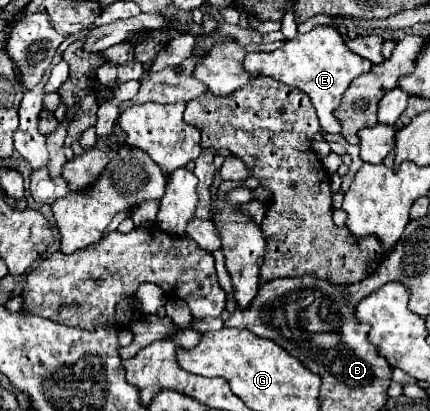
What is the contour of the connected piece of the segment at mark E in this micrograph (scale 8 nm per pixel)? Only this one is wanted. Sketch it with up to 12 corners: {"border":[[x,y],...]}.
{"border":[[331,26],[251,52],[243,68],[309,96],[323,132],[349,82],[371,70]]}

